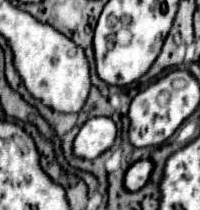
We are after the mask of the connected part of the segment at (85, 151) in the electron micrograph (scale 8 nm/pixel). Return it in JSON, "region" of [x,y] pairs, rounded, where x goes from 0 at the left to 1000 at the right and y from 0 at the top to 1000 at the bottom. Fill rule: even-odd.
{"region":[[[545,557],[435,567],[365,671],[365,738],[405,757],[475,757],[565,690],[575,643],[585,605]]]}

